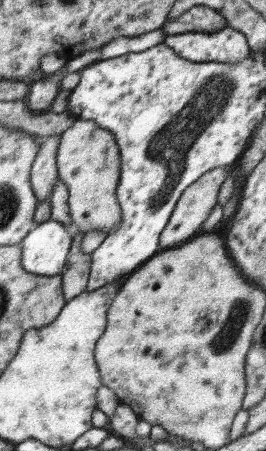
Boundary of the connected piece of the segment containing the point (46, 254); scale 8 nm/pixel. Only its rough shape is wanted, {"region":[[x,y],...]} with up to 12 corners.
{"region":[[49,219],[19,243],[24,271],[61,276],[72,228]]}

